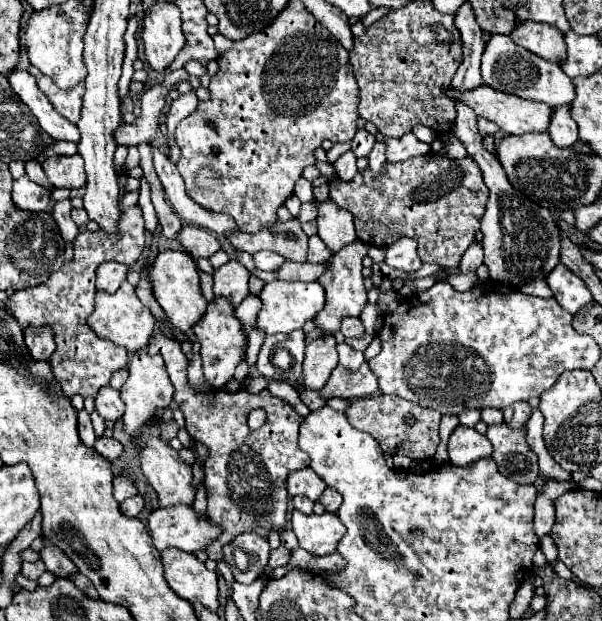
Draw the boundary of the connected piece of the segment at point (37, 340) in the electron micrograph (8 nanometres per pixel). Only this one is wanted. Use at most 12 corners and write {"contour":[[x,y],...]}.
{"contour":[[29,329],[25,345],[35,361],[47,361],[55,349],[49,329]]}

